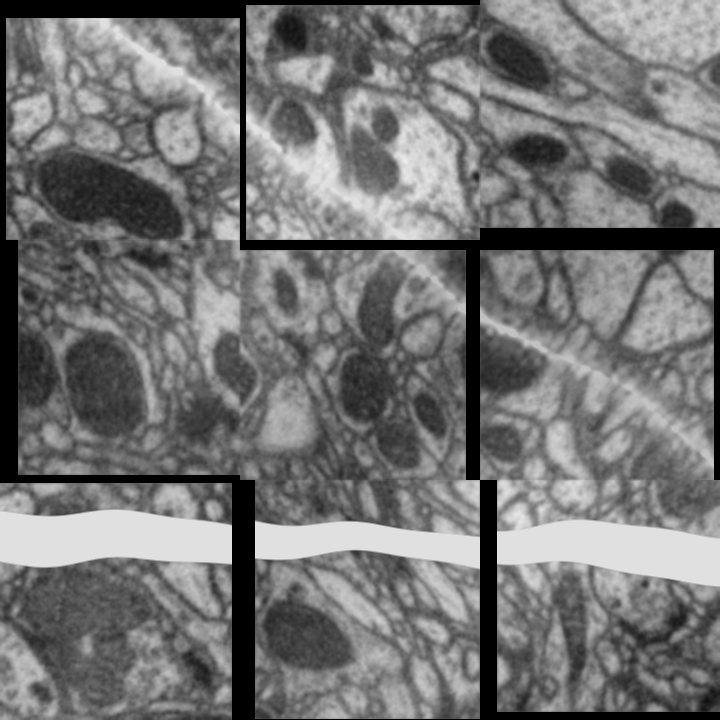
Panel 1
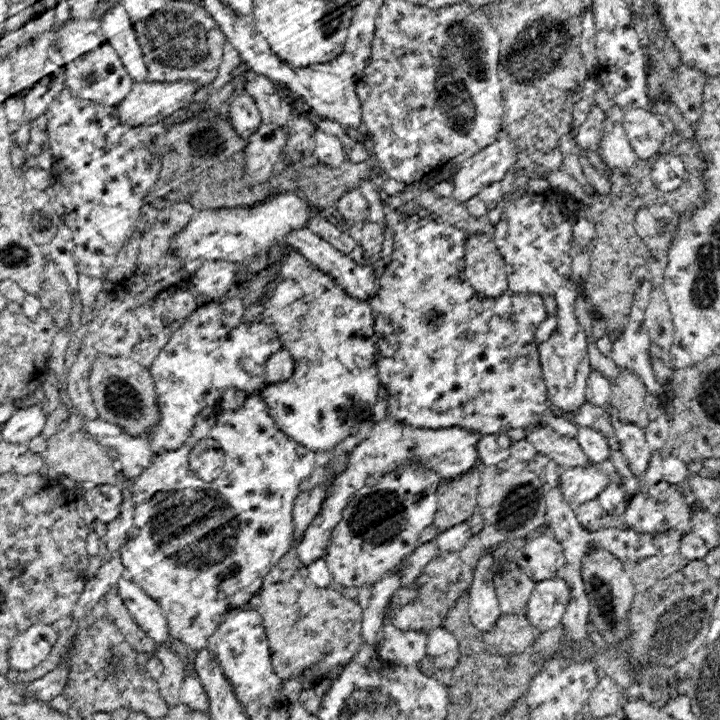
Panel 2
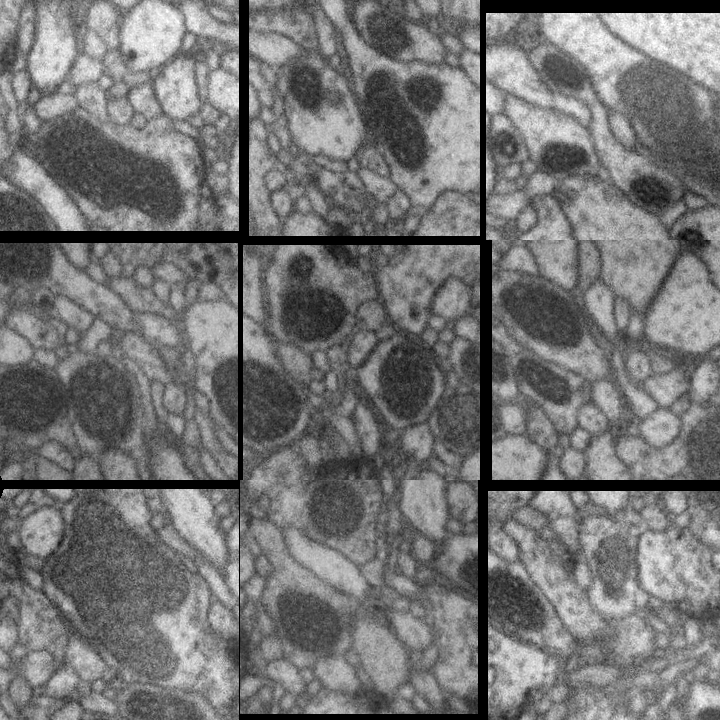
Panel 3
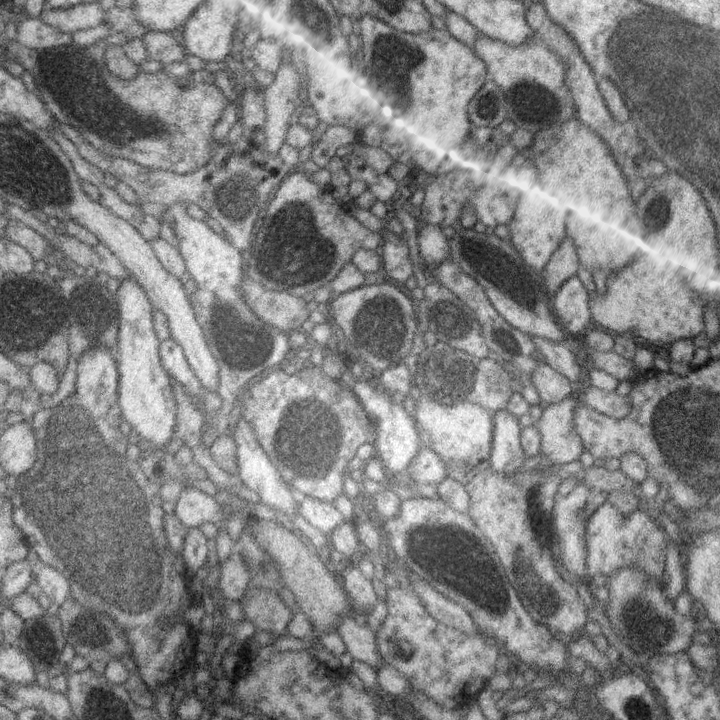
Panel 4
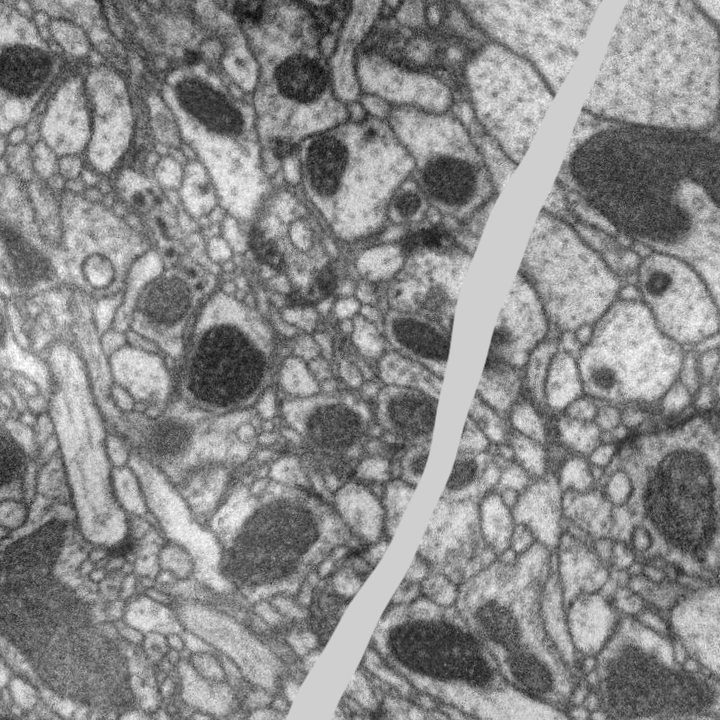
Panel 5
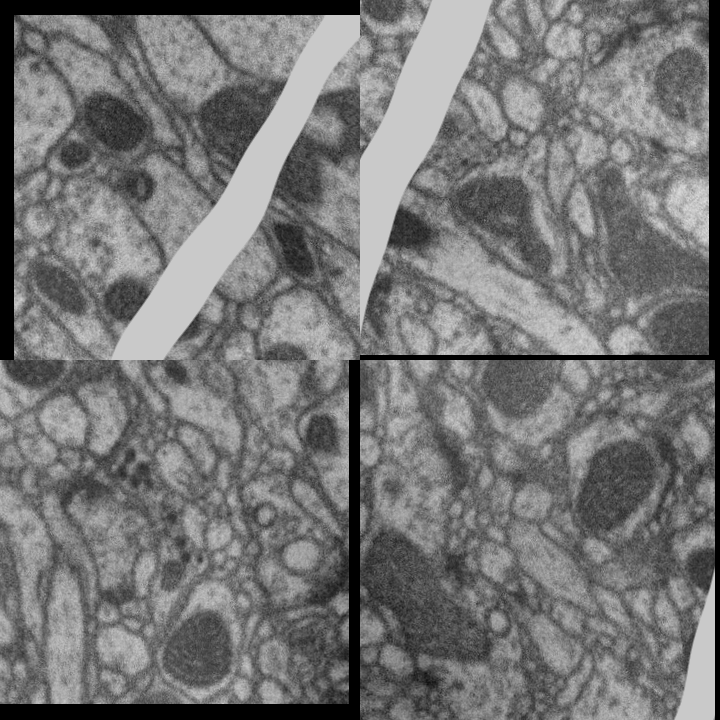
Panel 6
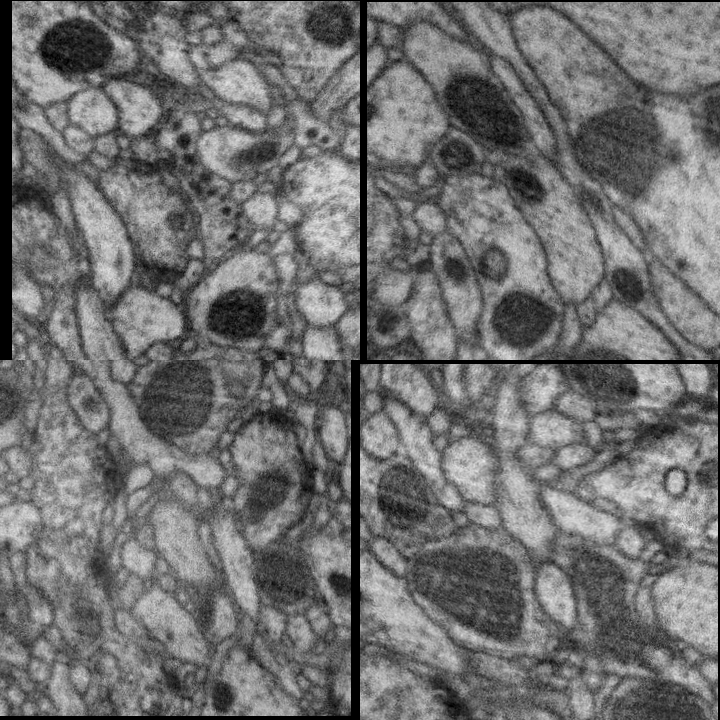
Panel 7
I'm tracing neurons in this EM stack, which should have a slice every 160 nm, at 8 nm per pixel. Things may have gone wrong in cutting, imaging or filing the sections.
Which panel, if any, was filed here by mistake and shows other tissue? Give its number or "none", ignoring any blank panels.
2

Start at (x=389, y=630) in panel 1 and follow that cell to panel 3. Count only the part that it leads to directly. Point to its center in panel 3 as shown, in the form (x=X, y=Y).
(x=327, y=564)

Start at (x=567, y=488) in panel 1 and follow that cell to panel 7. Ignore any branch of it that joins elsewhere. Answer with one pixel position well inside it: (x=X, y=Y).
(x=466, y=464)

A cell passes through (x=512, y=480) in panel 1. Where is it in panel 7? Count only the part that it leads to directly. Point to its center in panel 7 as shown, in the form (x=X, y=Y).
(x=396, y=501)

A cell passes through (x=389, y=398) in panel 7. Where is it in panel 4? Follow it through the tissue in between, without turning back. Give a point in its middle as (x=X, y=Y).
(x=506, y=453)

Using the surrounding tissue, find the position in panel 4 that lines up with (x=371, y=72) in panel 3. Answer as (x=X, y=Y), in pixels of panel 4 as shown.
(x=383, y=43)

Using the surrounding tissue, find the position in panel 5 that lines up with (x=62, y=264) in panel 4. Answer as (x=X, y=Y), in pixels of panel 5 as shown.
(x=11, y=413)

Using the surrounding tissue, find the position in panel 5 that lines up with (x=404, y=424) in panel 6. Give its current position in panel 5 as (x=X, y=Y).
(x=52, y=492)

